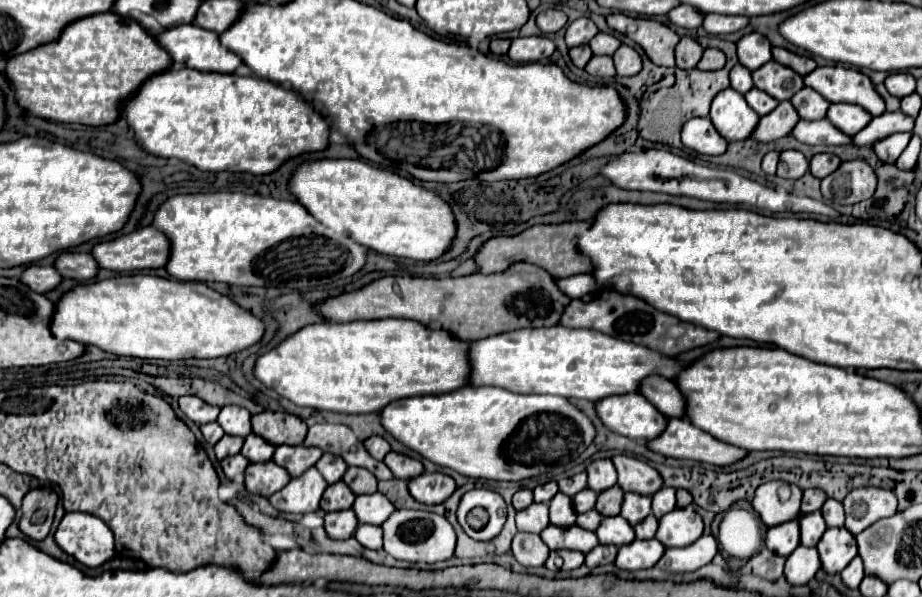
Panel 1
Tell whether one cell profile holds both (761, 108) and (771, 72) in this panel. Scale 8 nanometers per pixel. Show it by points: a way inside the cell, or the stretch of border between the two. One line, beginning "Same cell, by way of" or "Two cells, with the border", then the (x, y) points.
Two cells, with the border (754, 87), (767, 92), (769, 96), (772, 96), (779, 102)

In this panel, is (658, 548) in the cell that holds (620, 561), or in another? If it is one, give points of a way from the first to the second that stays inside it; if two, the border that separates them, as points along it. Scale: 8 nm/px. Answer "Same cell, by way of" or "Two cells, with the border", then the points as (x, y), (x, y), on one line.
Same cell, by way of (624, 557), (632, 553), (644, 553)

